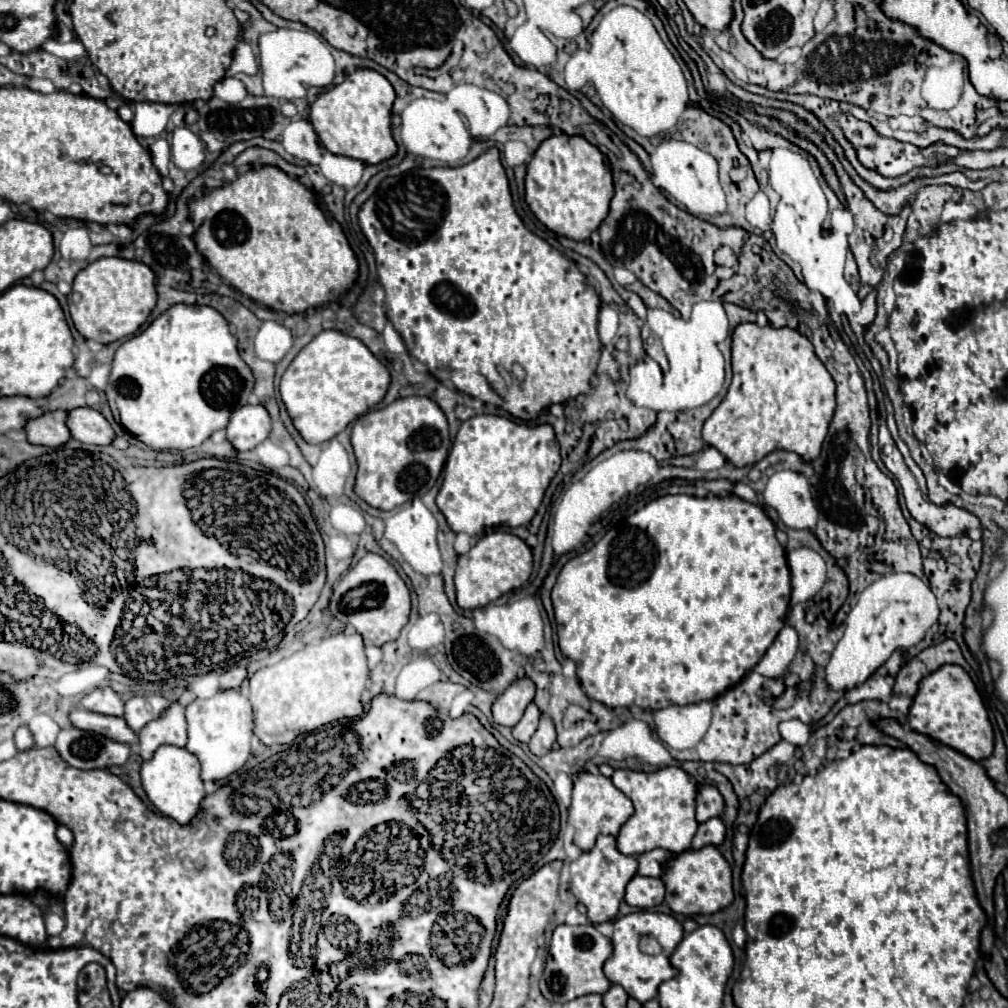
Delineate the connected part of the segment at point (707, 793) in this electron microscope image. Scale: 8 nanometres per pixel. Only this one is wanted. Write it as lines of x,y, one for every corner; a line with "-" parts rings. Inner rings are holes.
702,785
698,791
698,807
696,807
696,819
698,823
704,823
712,817
722,817
724,813
724,797
720,791
712,785

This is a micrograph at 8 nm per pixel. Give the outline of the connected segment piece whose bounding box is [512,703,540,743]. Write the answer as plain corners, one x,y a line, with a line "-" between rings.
530,703
524,717
520,719
520,723
512,727
514,739
520,743
528,743
530,737
534,735
534,731
538,729
538,721
540,721
540,709
534,703

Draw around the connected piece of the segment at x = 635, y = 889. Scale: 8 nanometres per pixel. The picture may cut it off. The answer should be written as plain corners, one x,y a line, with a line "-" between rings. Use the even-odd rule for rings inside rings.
636,875
626,887
626,903
640,909
650,909
664,903
664,881
654,877

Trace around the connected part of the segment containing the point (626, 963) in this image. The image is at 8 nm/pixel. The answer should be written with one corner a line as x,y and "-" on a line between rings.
640,911
620,917
614,921
612,933
614,955
604,963
604,973
612,983
622,985
630,997
634,997
640,1003
646,1003
658,995
658,987
664,981
676,977
678,971
670,963
670,955
674,953
682,937
684,937
682,923
678,923
672,915
666,913

